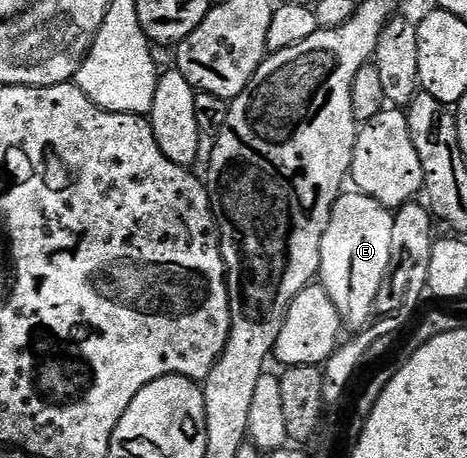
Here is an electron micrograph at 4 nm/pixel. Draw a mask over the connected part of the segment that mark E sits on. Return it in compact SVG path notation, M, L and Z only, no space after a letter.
M339 194L324 232L320 248L322 263L318 269L320 284L336 304L343 327L358 332L371 321L374 301L388 272L388 256L392 252L394 215L367 194Z

